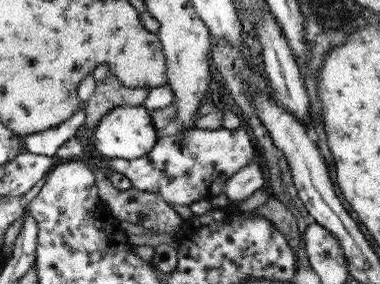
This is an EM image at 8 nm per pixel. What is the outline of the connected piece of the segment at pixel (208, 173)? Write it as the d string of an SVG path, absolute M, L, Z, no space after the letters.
M223 126L218 130L194 128L158 138L152 150L140 158L114 158L104 168L104 173L109 176L109 170L116 170L138 190L156 193L167 203L189 206L198 200L210 201L224 193L226 181L254 160L254 144L242 127L233 130Z

